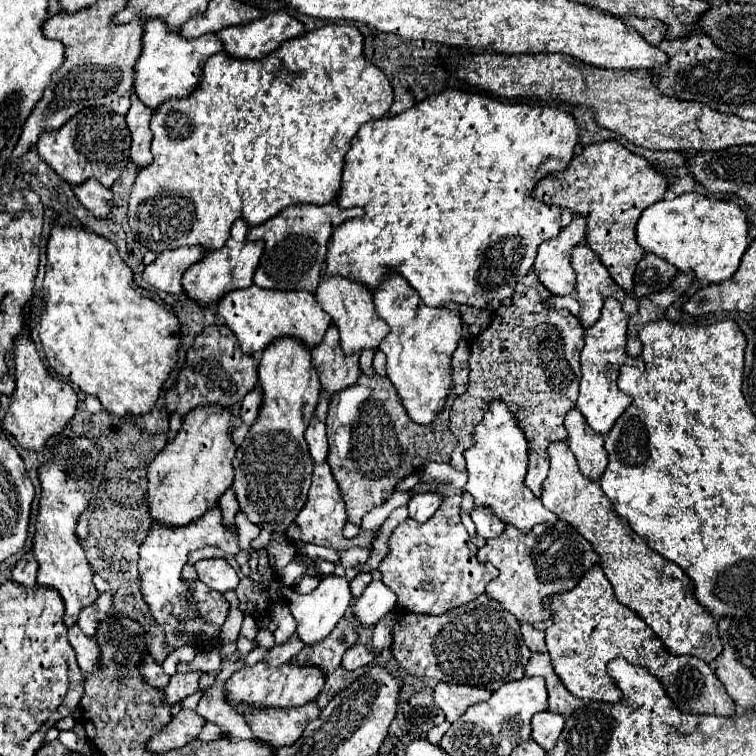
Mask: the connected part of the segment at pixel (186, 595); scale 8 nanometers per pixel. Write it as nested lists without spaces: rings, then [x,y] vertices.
[[[214,508],[214,512],[208,512],[202,516],[202,520],[196,520],[194,524],[188,524],[186,528],[162,528],[162,524],[154,524],[150,534],[140,546],[140,562],[138,562],[138,572],[140,572],[140,592],[154,616],[154,620],[166,630],[166,644],[170,646],[170,652],[176,650],[176,646],[186,646],[186,638],[174,636],[174,630],[178,624],[184,624],[188,628],[188,634],[194,632],[198,642],[210,642],[218,636],[220,628],[210,626],[199,618],[195,601],[191,591],[182,580],[182,566],[188,562],[188,554],[192,550],[204,548],[204,546],[218,546],[224,548],[226,554],[238,554],[238,536],[234,532],[228,532],[222,526],[222,516],[220,508]]]

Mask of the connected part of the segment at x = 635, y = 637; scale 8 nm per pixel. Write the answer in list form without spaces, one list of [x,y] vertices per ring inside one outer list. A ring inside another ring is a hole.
[[[598,564],[582,576],[576,588],[558,596],[548,596],[544,604],[552,610],[554,622],[546,630],[546,648],[556,674],[574,696],[594,702],[618,702],[621,691],[608,676],[606,664],[620,656],[630,664],[646,668],[664,686],[668,698],[680,712],[726,718],[736,714],[734,700],[730,700],[714,670],[694,656],[670,656],[640,616],[616,600]]]

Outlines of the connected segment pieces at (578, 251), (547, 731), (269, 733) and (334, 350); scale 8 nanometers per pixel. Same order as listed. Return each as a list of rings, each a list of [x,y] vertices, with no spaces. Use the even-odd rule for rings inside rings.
[[[578,244],[572,250],[572,268],[576,272],[576,300],[580,302],[580,324],[590,328],[602,310],[606,298],[616,298],[628,316],[638,312],[638,300],[628,296],[614,284],[606,266],[600,264],[598,256],[590,252],[586,244]]]
[[[548,710],[532,718],[532,740],[550,752],[564,728],[564,716],[554,716]]]
[[[316,702],[304,704],[302,708],[266,708],[266,712],[254,712],[246,724],[252,732],[268,742],[272,748],[292,746],[308,726],[308,722],[320,716]]]
[[[332,326],[326,332],[322,344],[312,348],[310,354],[312,354],[312,366],[316,368],[322,390],[328,392],[328,398],[356,384],[360,376],[358,356],[344,356],[336,326]]]

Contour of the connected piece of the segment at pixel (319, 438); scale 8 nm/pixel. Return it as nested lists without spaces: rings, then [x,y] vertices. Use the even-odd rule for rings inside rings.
[[[316,416],[310,422],[308,430],[306,430],[306,442],[310,446],[310,456],[316,464],[326,462],[328,456],[328,440],[326,440],[326,424],[320,422]]]

